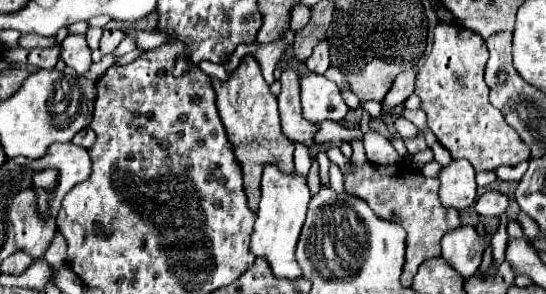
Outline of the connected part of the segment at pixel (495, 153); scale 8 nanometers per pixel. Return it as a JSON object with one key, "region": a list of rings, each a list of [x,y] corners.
{"region":[[[440,22],[434,32],[434,48],[420,68],[414,88],[414,94],[420,96],[422,110],[428,116],[428,126],[438,142],[454,160],[468,160],[476,172],[516,166],[530,160],[528,144],[522,142],[518,132],[506,124],[500,110],[496,110],[488,100],[488,86],[484,82],[486,62],[486,42],[478,34]]]}

